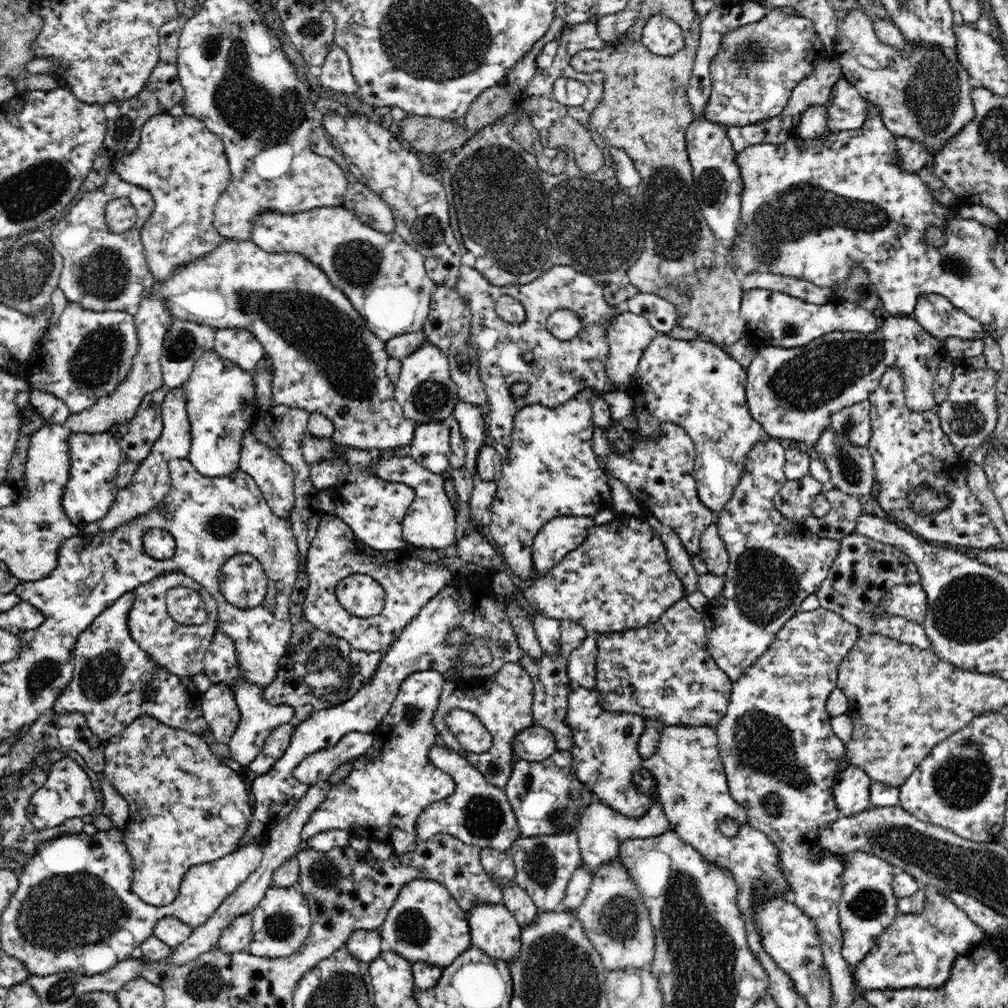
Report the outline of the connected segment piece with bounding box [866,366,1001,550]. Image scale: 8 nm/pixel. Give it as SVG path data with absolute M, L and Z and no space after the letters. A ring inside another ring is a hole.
M896 366L884 372L881 382L868 398L871 402L870 442L866 445L874 461L876 471L876 500L888 514L889 520L908 526L926 541L947 542L954 546L999 548L1000 533L992 524L984 505L968 488L966 472L969 459L960 457L949 437L942 431L937 413L913 411L905 402L904 377ZM918 486L931 486L945 492L951 503L933 515L916 513L910 507L908 492Z

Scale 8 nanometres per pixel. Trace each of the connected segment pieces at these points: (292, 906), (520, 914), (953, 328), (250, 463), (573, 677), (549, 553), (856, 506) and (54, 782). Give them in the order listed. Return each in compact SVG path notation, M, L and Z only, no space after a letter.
M270 886L263 899L251 911L253 937L248 952L264 958L282 958L294 954L304 944L312 928L308 902L296 886Z
M514 881L501 888L505 908L511 912L521 927L535 923L540 910L534 901Z
M924 294L924 296L920 296L919 301L916 302L914 318L932 337L940 341L942 348L945 348L943 342L950 336L982 340L983 336L988 336L988 334L984 334L984 329L979 321L968 317L968 314L954 307L948 301L948 298L940 294Z
M253 430L244 432L243 445L240 451L239 470L249 474L255 480L272 512L276 513L281 519L289 520L295 503L295 478L292 467L280 456L278 450L272 449L258 441Z
M589 633L579 647L570 653L567 662L567 675L573 685L584 689L596 689L596 634Z
M559 516L544 524L533 538L532 562L538 577L544 577L571 550L579 547L595 525L593 517Z
M829 487L824 493L831 504L828 514L823 517L811 514L803 525L820 538L839 541L855 532L858 516L864 513L862 502L860 497L844 494L838 488Z
M70 757L56 761L52 766L51 778L31 797L27 814L37 829L52 828L64 821L90 815L96 809L96 796L88 775Z

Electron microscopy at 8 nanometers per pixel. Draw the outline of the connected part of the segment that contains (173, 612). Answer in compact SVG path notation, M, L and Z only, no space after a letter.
M172 587L167 590L167 611L181 626L195 627L207 620L207 609L199 592L188 587Z

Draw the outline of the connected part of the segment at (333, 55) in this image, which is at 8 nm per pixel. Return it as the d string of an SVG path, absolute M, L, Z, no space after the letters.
M336 43L329 46L327 57L321 65L321 75L316 85L355 97L359 86L352 74L348 54Z

